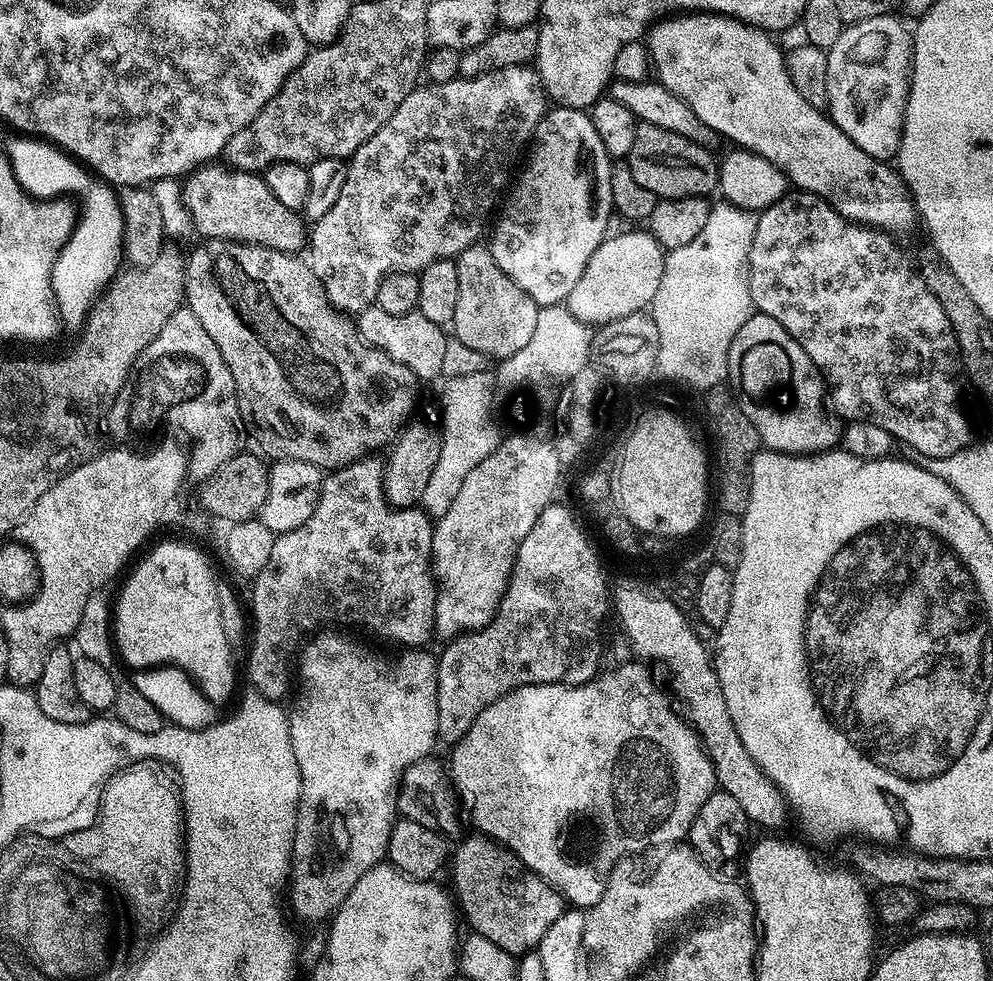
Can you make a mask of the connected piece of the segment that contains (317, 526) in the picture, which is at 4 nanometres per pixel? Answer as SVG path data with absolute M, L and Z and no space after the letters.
M367 454L329 471L321 479L320 497L314 506L314 514L310 514L310 518L306 518L298 530L277 535L274 550L270 550L270 559L251 581L248 680L255 692L267 700L283 701L288 687L294 684L293 673L292 676L288 673L291 668L293 671L294 657L301 651L306 638L321 630L333 626L344 630L361 628L376 640L404 644L400 646L408 650L419 649L427 645L424 643L428 639L433 639L436 631L437 586L432 567L434 524L420 506L393 507L384 496L385 461L376 456L379 455Z

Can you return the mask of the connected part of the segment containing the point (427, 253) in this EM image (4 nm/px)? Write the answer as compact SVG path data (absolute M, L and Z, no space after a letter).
M515 64L514 66L506 66L505 68L499 68L493 72L481 72L479 76L460 76L455 80L450 82L438 82L437 84L431 82L424 82L417 86L410 94L406 94L406 98L402 102L402 106L398 106L398 110L394 110L394 114L390 114L390 118L384 125L382 125L379 130L370 137L365 144L358 146L358 150L350 157L347 161L348 169L346 170L346 182L342 186L342 194L338 194L338 202L334 202L334 206L330 206L330 210L326 210L326 214L323 218L315 221L310 228L310 246L312 242L312 256L310 255L310 263L314 274L322 282L322 286L326 290L326 298L332 303L333 308L341 314L359 314L367 310L367 308L373 307L376 303L376 295L378 294L378 286L384 279L390 275L392 272L414 272L421 273L425 268L429 268L435 260L447 260L449 258L455 258L462 254L462 250L466 250L471 244L477 243L481 239L480 236L489 227L490 221L493 219L494 213L497 211L496 199L501 196L502 193L509 187L510 181L514 176L514 169L517 167L516 159L520 155L523 157L525 155L526 149L531 145L535 135L536 127L539 122L545 116L550 108L550 101L547 94L544 92L544 88L540 84L540 76L536 73L535 67L529 66L528 64Z

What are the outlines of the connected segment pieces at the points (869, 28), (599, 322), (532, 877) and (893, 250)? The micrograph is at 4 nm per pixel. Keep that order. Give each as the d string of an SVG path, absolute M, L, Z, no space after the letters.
M895 15L866 18L857 24L845 27L842 34L838 34L838 42L827 49L828 69L826 70L826 90L828 91L827 115L831 116L858 146L858 150L866 150L870 158L891 161L900 150L900 134L904 129L904 107L908 101L908 85L912 79L912 32L904 29Z
M633 230L620 238L604 239L594 250L578 286L570 290L566 308L577 316L577 321L588 326L603 326L618 318L626 318L635 312L645 311L658 294L658 282L662 282L665 248L647 230Z
M483 834L471 835L465 835L450 856L451 891L462 916L464 911L468 919L467 927L482 934L482 938L490 938L494 946L502 946L502 950L517 958L539 949L546 930L550 930L566 911L564 897L541 876L524 867L524 863L507 848Z
M799 190L789 191L781 200L774 202L756 217L756 229L754 230L754 242L750 242L750 254L748 255L748 285L750 286L750 298L756 312L766 314L806 350L810 362L820 371L824 379L827 399L830 408L841 416L844 422L857 420L858 422L870 422L874 426L882 426L886 434L890 434L893 441L905 444L913 448L920 458L946 458L958 450L968 446L968 420L960 413L960 380L962 384L962 365L960 351L958 350L958 338L954 338L954 330L950 326L950 318L946 318L938 298L930 294L930 286L920 277L920 269L894 241L883 228L873 228L867 224L852 222L846 226L844 215L834 211L821 196L815 196L813 192Z

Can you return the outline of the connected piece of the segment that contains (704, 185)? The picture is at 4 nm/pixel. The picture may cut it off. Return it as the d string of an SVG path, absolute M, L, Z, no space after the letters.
M637 123L636 133L634 134L634 146L630 146L630 154L626 157L630 166L630 174L634 174L634 178L642 186L646 186L646 190L650 190L661 200L673 200L674 198L690 198L691 196L711 197L711 192L715 193L718 188L718 160L712 157L713 153L709 149L704 148L698 142L690 142L690 138L682 138L682 134L674 134L670 130L662 130L662 126L650 126L649 124Z

